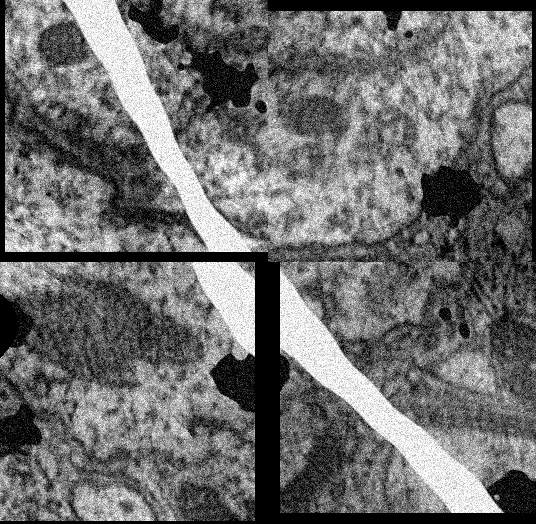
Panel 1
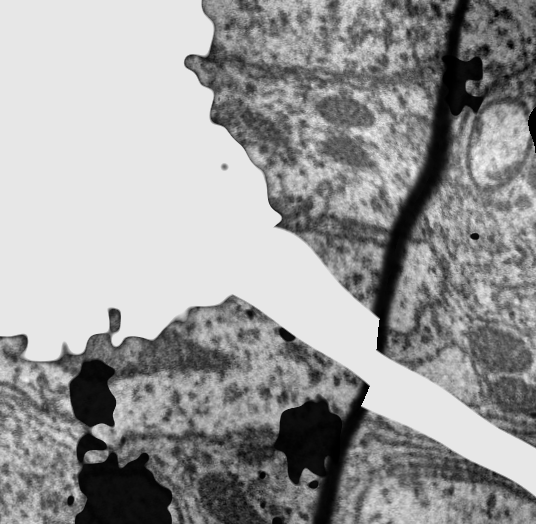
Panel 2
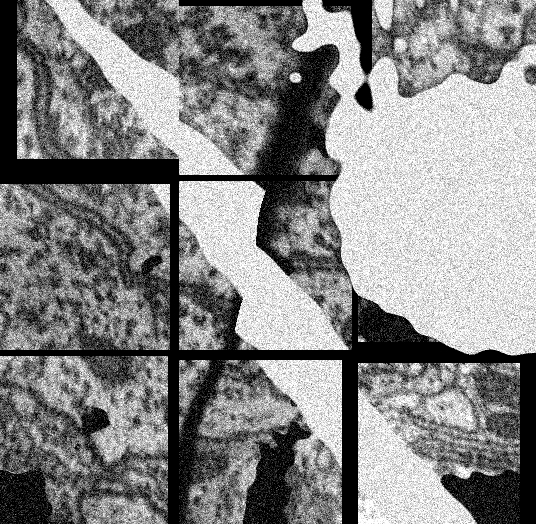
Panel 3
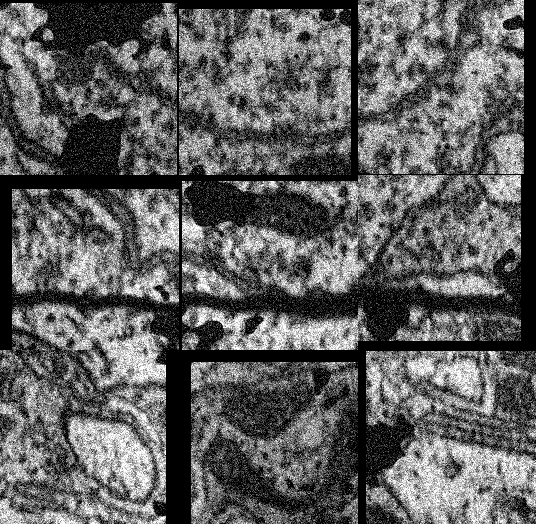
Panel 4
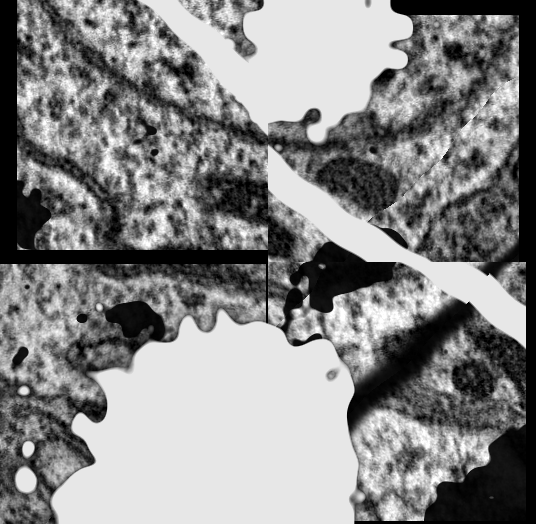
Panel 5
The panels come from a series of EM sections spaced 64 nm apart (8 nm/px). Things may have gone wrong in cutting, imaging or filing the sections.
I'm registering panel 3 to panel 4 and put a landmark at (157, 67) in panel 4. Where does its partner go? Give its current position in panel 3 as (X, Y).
(204, 57)

